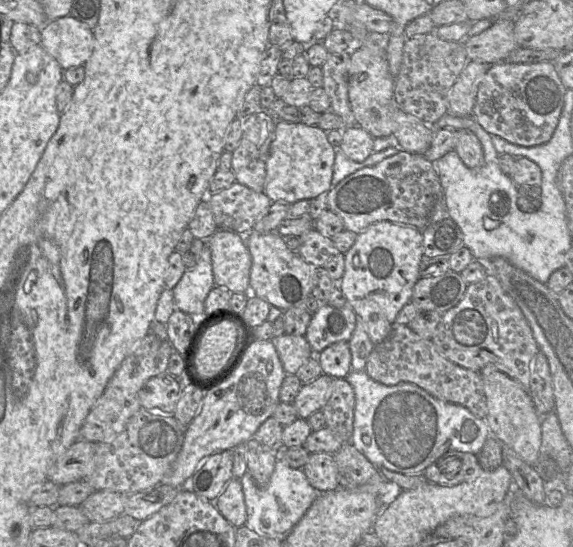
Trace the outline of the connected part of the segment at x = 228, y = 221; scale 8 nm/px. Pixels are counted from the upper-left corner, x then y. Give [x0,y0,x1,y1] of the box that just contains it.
[208,182,271,235]

